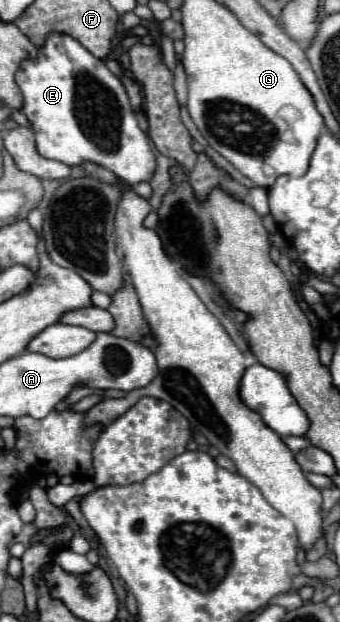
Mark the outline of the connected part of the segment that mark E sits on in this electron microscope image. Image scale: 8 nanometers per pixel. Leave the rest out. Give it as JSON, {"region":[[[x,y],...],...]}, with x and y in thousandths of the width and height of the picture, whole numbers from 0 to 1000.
{"region":[[[147,51],[129,74],[112,77],[106,93],[65,96],[47,116],[47,135],[65,148],[65,180],[76,183],[88,206],[106,222],[106,238],[129,254],[188,260],[200,267],[235,260],[276,260],[335,277],[365,293],[435,293],[453,280],[453,248],[429,215],[400,196],[400,183],[382,170],[382,158],[365,145],[365,135],[335,122],[318,106],[259,84],[229,64],[200,55]]]}

